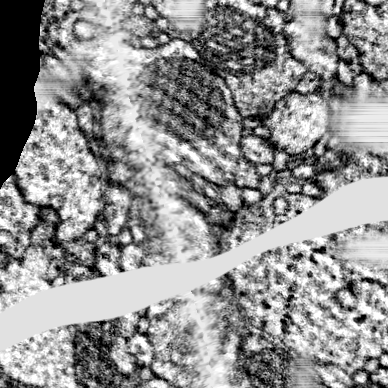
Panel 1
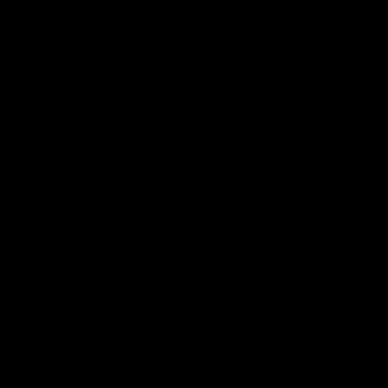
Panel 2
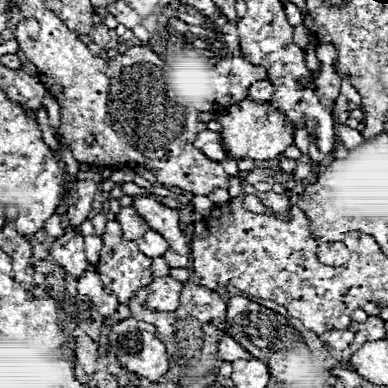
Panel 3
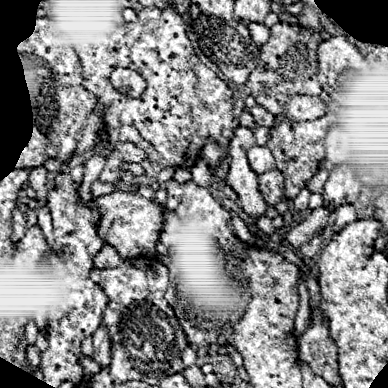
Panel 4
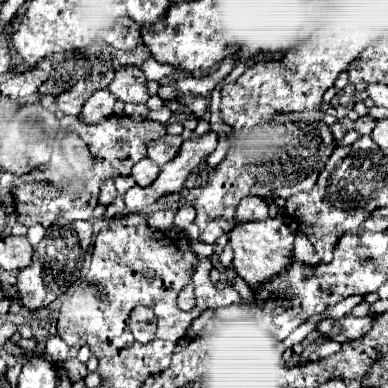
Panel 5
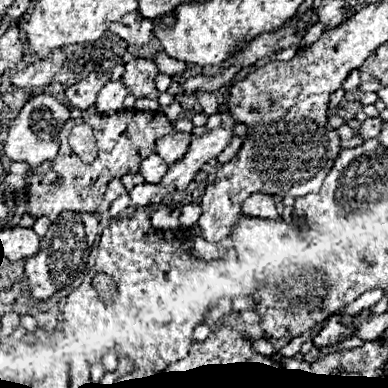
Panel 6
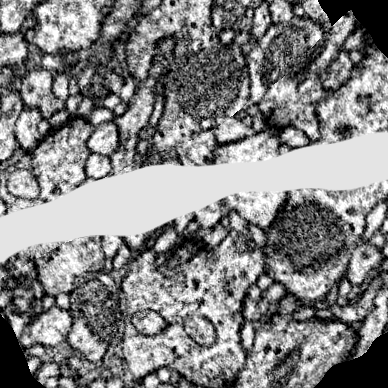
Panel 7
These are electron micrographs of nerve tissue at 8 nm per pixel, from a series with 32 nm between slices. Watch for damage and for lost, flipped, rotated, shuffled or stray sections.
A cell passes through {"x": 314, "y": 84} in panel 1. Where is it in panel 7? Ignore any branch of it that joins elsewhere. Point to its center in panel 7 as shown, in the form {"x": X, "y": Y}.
{"x": 294, "y": 138}

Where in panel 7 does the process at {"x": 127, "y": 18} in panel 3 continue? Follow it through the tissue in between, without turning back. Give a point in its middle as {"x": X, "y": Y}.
{"x": 262, "y": 21}

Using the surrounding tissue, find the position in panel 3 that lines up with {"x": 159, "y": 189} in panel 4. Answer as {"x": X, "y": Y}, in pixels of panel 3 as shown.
{"x": 234, "y": 177}

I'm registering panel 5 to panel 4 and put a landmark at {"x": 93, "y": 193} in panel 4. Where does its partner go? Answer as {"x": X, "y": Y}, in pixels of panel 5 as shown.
{"x": 257, "y": 301}

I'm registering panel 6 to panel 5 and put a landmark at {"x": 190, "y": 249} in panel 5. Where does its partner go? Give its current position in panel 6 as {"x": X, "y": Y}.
{"x": 197, "y": 248}

